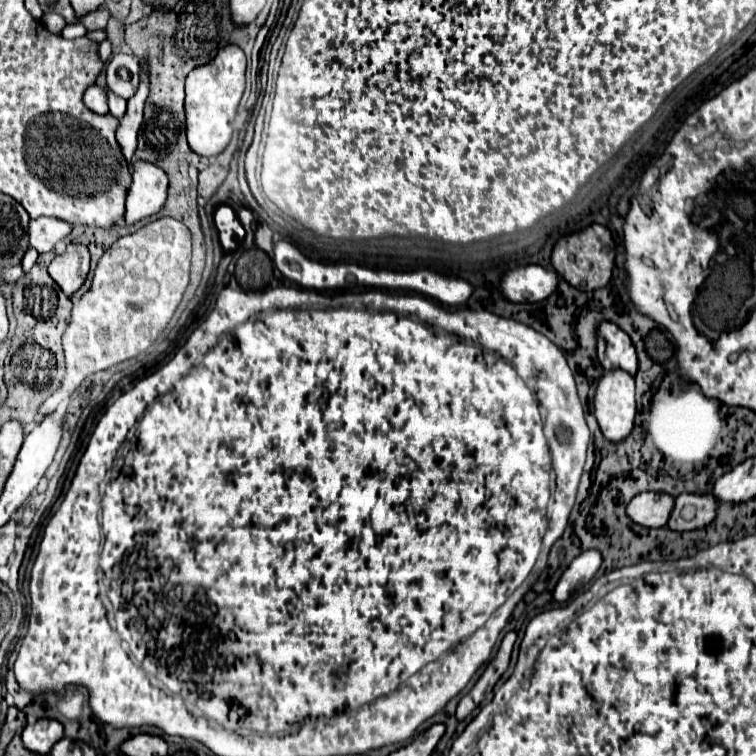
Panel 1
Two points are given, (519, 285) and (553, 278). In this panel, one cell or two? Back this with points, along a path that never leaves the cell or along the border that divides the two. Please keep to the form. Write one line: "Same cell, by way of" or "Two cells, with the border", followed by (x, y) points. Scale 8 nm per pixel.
Same cell, by way of (521, 284)

